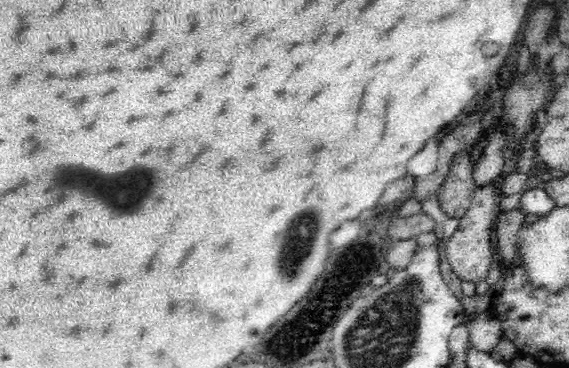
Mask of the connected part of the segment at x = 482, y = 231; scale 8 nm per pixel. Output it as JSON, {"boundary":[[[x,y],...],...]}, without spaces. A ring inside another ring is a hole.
{"boundary":[[[487,184],[481,190],[477,190],[473,194],[471,200],[471,208],[467,210],[467,214],[459,220],[459,228],[455,230],[455,234],[447,240],[447,260],[451,264],[451,270],[461,278],[461,282],[481,282],[487,278],[487,272],[491,270],[491,264],[495,262],[495,252],[491,246],[491,232],[493,232],[493,224],[499,220],[499,214],[503,212],[499,206],[499,198],[497,198],[497,188],[495,184]]]}

